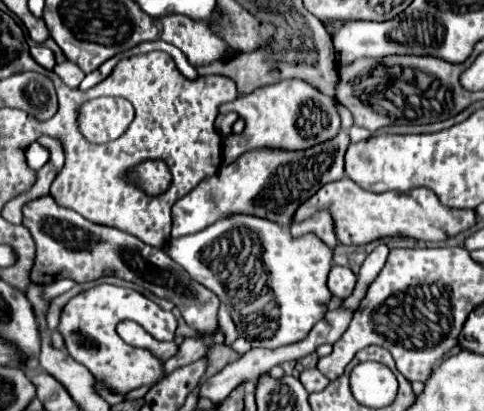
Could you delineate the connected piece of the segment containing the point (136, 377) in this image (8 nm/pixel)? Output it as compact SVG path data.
M98 284L76 294L62 308L58 324L58 332L64 338L68 354L72 354L76 362L84 364L94 374L94 378L112 394L128 394L138 386L152 386L162 378L162 362L158 358L154 358L148 350L128 346L118 336L116 326L122 320L134 320L158 340L174 338L176 318L172 312L162 310L158 304L136 290L114 284Z

